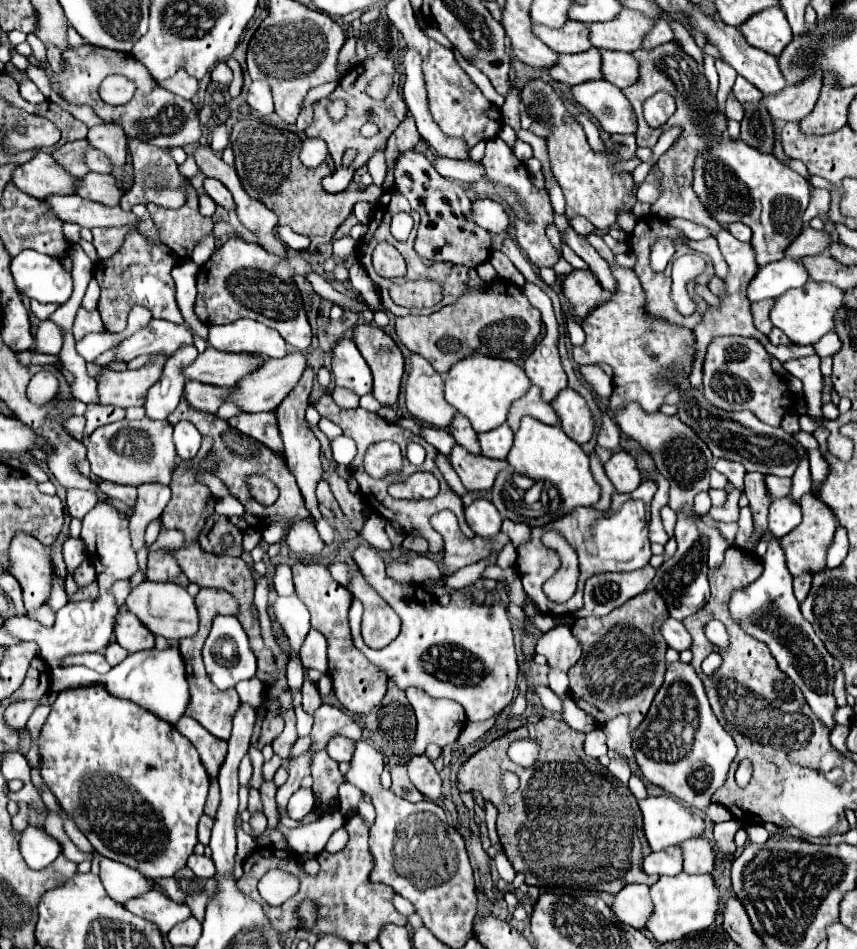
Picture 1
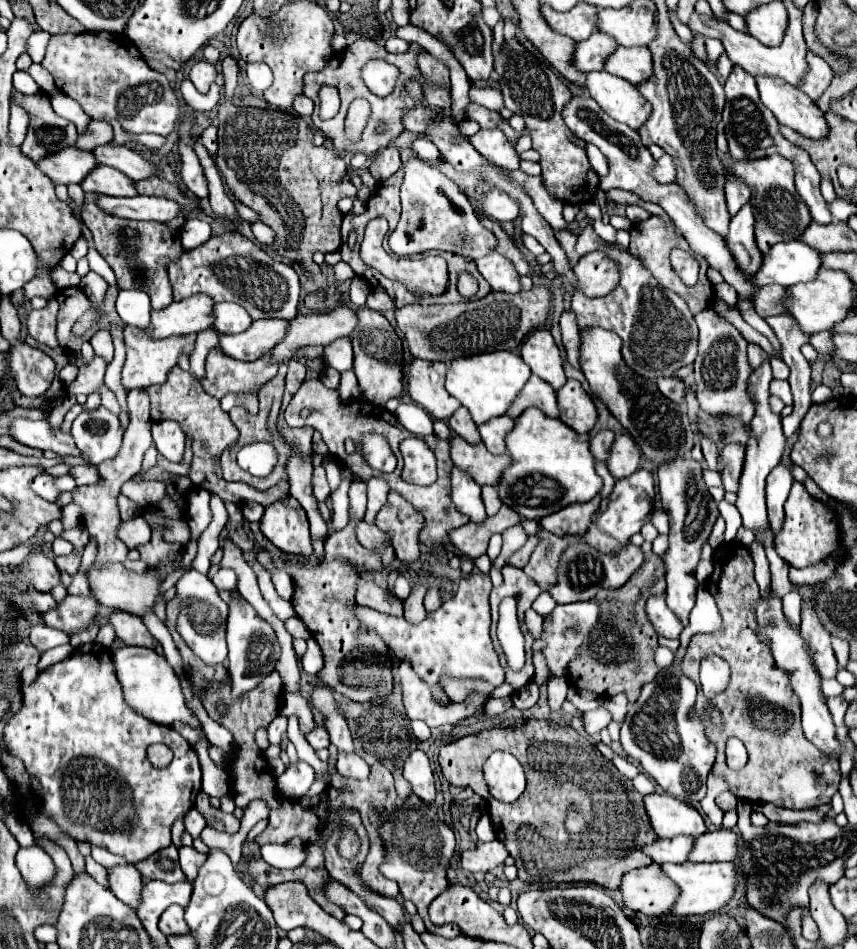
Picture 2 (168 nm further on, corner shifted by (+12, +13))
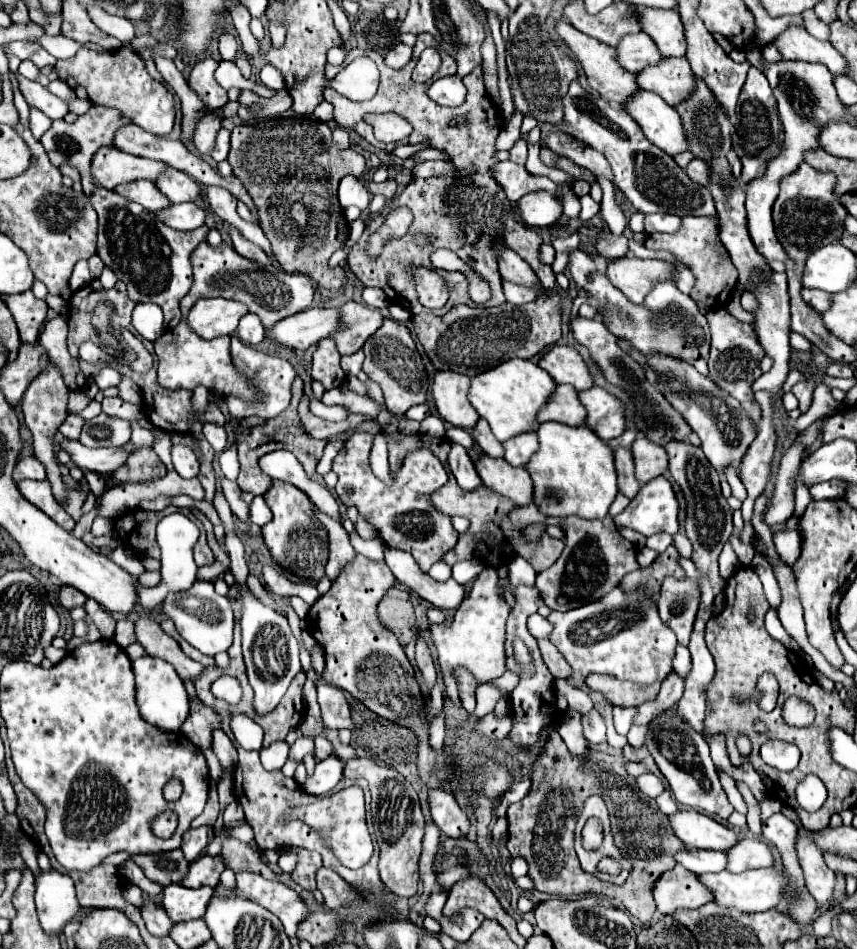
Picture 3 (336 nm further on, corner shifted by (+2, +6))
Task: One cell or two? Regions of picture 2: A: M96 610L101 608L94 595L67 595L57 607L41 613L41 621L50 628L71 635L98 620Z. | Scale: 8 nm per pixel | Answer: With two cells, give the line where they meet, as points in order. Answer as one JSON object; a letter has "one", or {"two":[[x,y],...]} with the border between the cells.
{"A":"one"}

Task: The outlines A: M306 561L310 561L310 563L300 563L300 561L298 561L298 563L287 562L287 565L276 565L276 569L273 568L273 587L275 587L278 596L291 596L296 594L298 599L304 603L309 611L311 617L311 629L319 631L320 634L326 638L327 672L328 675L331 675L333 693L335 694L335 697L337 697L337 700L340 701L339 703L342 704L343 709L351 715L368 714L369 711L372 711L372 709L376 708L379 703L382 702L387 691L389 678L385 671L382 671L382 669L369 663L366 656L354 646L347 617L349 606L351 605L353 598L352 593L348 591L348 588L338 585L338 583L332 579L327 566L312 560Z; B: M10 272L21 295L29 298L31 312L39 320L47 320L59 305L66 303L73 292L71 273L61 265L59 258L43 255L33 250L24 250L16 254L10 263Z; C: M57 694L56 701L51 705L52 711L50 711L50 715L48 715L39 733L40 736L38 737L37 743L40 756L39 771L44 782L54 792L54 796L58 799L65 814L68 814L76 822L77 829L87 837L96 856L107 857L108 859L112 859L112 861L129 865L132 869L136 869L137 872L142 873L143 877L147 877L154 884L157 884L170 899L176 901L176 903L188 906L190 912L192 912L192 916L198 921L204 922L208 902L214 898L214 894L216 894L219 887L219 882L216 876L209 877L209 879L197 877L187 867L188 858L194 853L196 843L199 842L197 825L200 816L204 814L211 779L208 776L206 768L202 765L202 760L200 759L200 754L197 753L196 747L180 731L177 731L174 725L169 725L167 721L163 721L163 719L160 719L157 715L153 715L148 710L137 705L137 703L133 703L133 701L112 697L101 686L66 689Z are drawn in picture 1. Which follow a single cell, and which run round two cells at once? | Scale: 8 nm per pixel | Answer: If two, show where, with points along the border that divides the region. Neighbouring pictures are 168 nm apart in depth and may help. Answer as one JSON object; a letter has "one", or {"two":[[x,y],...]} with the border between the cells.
{"A":{"two":[[290,563],[292,578],[295,593]]},"B":{"two":[[30,300],[54,302],[58,305]]},"C":{"two":[[186,867],[182,867],[171,876],[164,877],[157,884]]}}

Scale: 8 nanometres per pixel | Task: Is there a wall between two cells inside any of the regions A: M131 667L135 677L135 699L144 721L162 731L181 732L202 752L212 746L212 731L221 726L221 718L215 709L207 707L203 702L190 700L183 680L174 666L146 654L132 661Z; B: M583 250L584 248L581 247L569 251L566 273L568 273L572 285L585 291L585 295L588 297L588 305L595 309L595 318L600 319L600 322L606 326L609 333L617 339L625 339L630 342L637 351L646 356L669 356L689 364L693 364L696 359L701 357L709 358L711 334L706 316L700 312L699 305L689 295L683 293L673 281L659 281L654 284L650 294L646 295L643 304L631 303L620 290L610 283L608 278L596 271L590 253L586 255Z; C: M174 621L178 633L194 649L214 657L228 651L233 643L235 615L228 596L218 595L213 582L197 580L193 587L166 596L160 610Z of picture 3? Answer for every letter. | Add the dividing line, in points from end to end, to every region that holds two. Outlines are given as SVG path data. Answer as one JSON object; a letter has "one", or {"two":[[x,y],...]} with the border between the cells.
{"A":{"two":[[191,700],[188,716],[179,727],[179,731]]},"B":"one","C":"one"}

